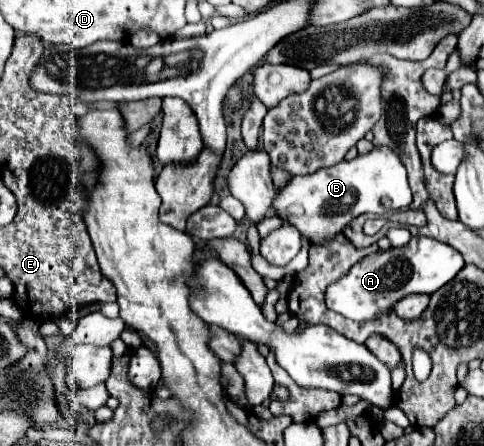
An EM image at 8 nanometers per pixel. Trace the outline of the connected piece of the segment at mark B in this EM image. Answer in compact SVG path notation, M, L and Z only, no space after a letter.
M373 147L369 153L357 155L351 161L339 161L331 167L323 167L307 177L291 177L287 187L277 195L277 215L289 225L297 227L311 243L331 239L341 233L351 219L363 213L385 215L411 205L411 189L407 185L407 173L399 155L387 147Z

